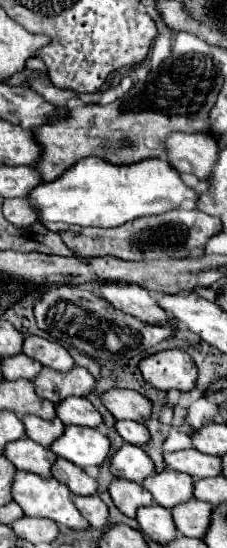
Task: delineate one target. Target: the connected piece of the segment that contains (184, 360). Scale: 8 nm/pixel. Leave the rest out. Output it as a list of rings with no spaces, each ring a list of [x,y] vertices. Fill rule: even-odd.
[[[163,350],[151,354],[139,364],[143,378],[157,390],[189,392],[197,384],[197,366],[183,350]]]

